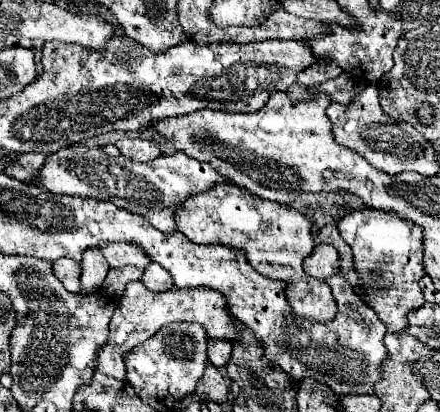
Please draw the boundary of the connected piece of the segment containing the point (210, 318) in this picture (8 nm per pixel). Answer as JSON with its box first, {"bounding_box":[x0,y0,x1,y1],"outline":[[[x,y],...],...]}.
{"bounding_box":[97,281,241,379],"outline":[[[135,281],[129,283],[125,289],[125,295],[119,299],[119,305],[115,309],[115,315],[109,325],[109,341],[101,349],[97,359],[97,371],[115,379],[125,379],[125,355],[145,339],[153,337],[161,327],[173,321],[187,321],[187,323],[199,323],[207,329],[211,339],[225,339],[229,343],[241,339],[241,329],[233,323],[233,315],[229,311],[229,303],[223,293],[207,287],[195,287],[195,289],[177,289],[165,293],[153,293],[143,283]]]}

